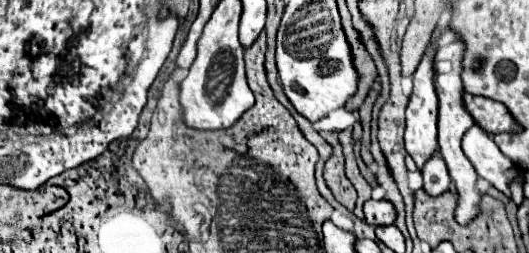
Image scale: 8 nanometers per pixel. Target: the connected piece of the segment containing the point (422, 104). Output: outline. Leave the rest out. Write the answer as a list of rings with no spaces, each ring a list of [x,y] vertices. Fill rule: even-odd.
[[[436,25],[436,29],[432,31],[432,39],[430,45],[426,47],[426,53],[414,73],[414,91],[410,97],[410,103],[406,107],[406,151],[412,155],[412,159],[416,161],[418,169],[422,169],[422,165],[432,157],[432,153],[438,151],[438,139],[436,139],[436,119],[438,119],[438,95],[436,95],[436,85],[434,85],[434,55],[438,49],[438,37],[440,37],[442,27]]]

